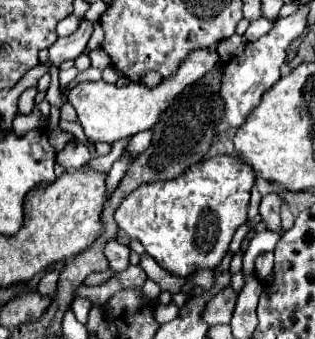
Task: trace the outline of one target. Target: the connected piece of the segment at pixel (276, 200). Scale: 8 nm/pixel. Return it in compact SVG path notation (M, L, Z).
M269 193L261 199L259 213L263 217L263 223L267 225L269 231L279 231L281 229L281 219L279 219L279 207L281 207L281 197L277 193Z

